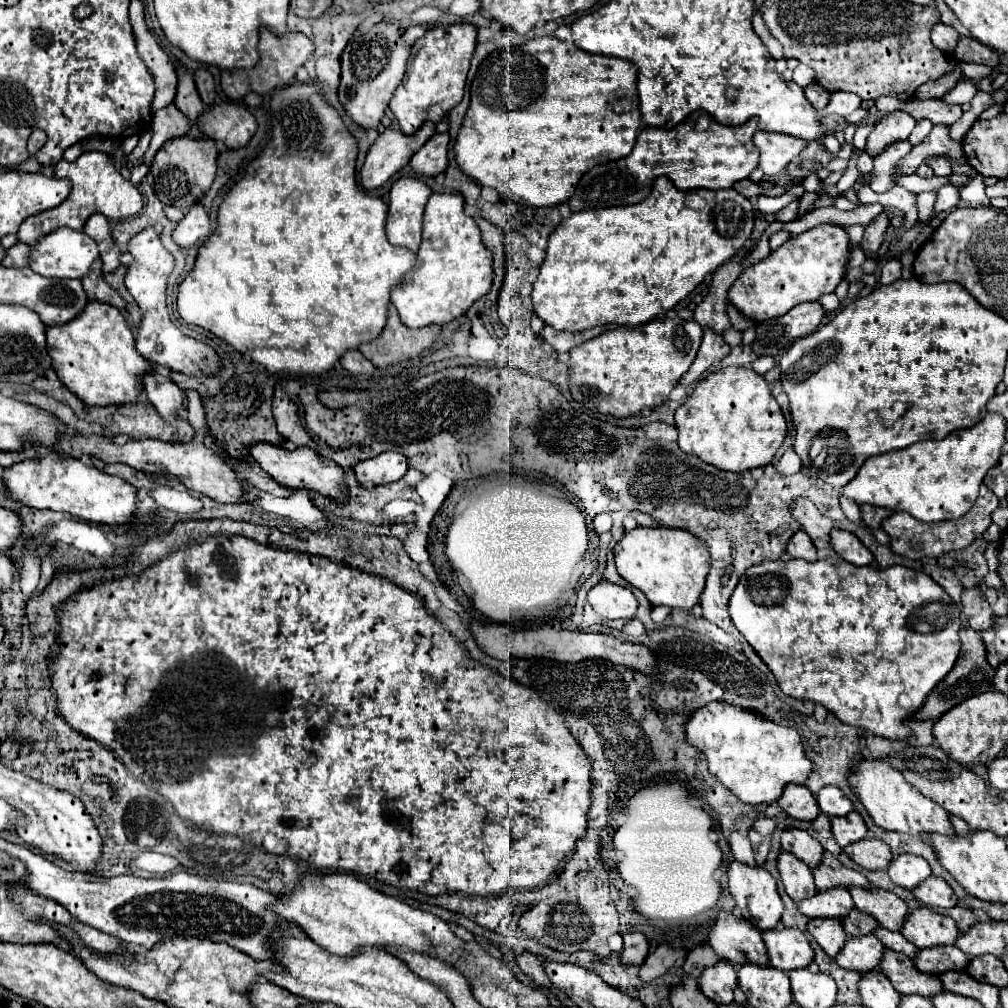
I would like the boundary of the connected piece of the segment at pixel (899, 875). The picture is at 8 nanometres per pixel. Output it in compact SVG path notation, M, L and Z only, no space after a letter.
M900 854L898 858L894 858L890 862L888 874L890 874L894 884L898 884L898 886L902 886L906 890L914 890L932 872L930 872L930 866L928 866L928 862L924 858L914 856L914 854Z

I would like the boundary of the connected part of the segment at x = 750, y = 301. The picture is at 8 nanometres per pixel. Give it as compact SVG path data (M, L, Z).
M822 224L798 236L792 236L784 246L774 250L762 262L746 268L730 286L728 300L752 322L764 322L784 316L796 304L814 302L820 296L834 292L846 274L848 234L842 226Z

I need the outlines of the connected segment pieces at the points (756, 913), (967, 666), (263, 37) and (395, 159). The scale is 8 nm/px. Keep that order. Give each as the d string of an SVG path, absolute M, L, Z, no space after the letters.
M734 860L728 868L728 884L730 884L730 894L734 896L736 906L740 908L740 914L742 914L744 920L754 924L754 928L758 928L760 932L774 930L778 926L778 922L782 918L782 912L784 912L784 904L780 900L776 880L762 866L760 868L750 868L750 866Z
M962 628L960 630L960 644L962 644L962 650L956 660L956 666L946 674L942 684L938 684L938 688L934 688L934 692L930 692L930 696L926 696L926 704L922 704L922 708L912 716L914 720L938 720L944 712L948 712L950 708L954 708L962 700L968 700L968 698L978 696L982 692L994 690L994 686L992 686L994 668L986 660L980 632L976 632L972 628Z
M266 28L260 30L260 44L258 44L258 52L260 52L260 62L256 64L256 68L252 68L248 72L248 80L250 80L250 90L256 94L262 94L262 90L270 90L270 88L284 88L288 86L298 68L306 64L306 60L314 54L316 46L310 38L306 38L304 34L294 34L288 32L286 36L274 36L270 34Z
M394 120L366 154L366 162L360 170L362 188L366 192L372 192L384 186L398 170L410 162L414 152L418 152L418 148L422 148L422 144L426 144L432 134L432 122L426 122L414 136L406 136L398 130L398 122Z

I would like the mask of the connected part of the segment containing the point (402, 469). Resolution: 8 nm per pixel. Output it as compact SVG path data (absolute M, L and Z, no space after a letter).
M382 452L370 460L358 462L354 466L356 480L364 484L390 484L398 482L408 470L406 456L398 452Z

